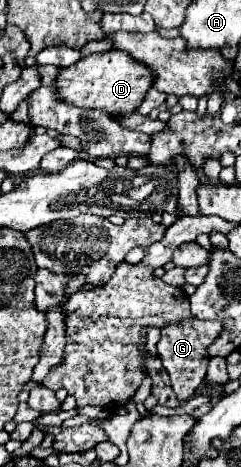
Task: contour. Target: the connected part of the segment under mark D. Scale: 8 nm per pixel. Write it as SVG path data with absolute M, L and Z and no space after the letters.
M122 50L90 54L78 60L74 66L60 70L60 74L54 80L58 100L90 110L106 110L108 114L116 114L116 116L134 112L142 104L150 86L152 86L152 72L144 64L134 62Z

